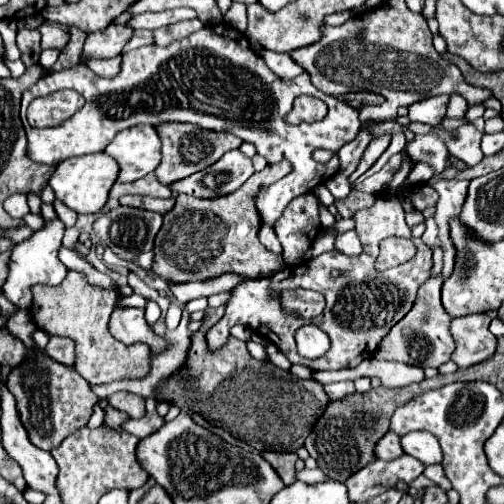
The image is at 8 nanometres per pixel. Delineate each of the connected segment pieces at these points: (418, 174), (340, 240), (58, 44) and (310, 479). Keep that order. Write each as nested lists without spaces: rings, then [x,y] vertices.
[[[417,163],[413,167],[413,171],[409,173],[409,183],[411,185],[415,185],[415,183],[427,183],[431,175],[433,175],[433,171],[431,171],[431,167],[427,163]]]
[[[351,229],[351,231],[343,233],[343,235],[339,235],[339,237],[335,239],[335,249],[341,251],[341,253],[347,253],[347,255],[359,255],[361,243],[359,243],[355,231]]]
[[[43,23],[39,27],[39,33],[41,33],[41,47],[43,49],[63,49],[69,41],[69,31],[65,31],[53,23]]]
[[[303,469],[303,471],[297,471],[297,479],[299,481],[305,481],[305,483],[323,483],[323,481],[329,481],[329,477],[321,471],[321,469]]]

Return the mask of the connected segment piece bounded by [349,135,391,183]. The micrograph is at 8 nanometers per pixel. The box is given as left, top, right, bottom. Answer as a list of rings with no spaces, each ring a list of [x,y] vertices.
[[[381,135],[381,137],[373,139],[373,141],[367,145],[367,149],[365,149],[365,153],[363,153],[363,157],[361,157],[361,163],[359,163],[359,167],[357,167],[357,171],[349,177],[351,183],[353,183],[355,179],[359,179],[359,177],[381,157],[381,153],[389,147],[389,141],[391,141],[391,135]]]

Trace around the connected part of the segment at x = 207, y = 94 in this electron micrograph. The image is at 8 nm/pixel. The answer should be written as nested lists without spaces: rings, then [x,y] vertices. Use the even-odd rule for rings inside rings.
[[[227,23],[205,25],[201,31],[195,31],[187,39],[175,41],[169,47],[147,45],[123,53],[121,73],[113,79],[97,77],[85,65],[49,73],[23,93],[21,119],[27,131],[29,159],[45,165],[57,165],[69,157],[103,151],[119,131],[139,123],[157,125],[163,121],[185,121],[211,131],[231,131],[243,141],[253,143],[267,163],[279,163],[283,159],[291,163],[291,173],[287,175],[289,179],[279,179],[275,185],[259,191],[255,199],[259,215],[271,225],[281,217],[293,197],[309,193],[313,187],[325,183],[339,171],[337,151],[347,141],[353,141],[361,127],[357,111],[345,101],[329,97],[313,87],[307,71],[289,81],[277,79],[263,59],[249,47],[247,37]],[[59,89],[79,91],[85,97],[83,109],[53,129],[31,127],[23,113],[27,105],[35,97],[51,95]],[[299,95],[311,95],[325,101],[329,107],[327,117],[317,123],[287,123],[285,117]],[[313,149],[329,149],[335,155],[331,161],[321,165],[311,159]]]

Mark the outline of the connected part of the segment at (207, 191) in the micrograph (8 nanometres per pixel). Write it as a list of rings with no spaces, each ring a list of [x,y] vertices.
[[[233,149],[211,167],[171,183],[169,189],[177,193],[189,193],[199,199],[215,199],[239,189],[251,173],[253,173],[251,159],[245,157],[239,149]]]

